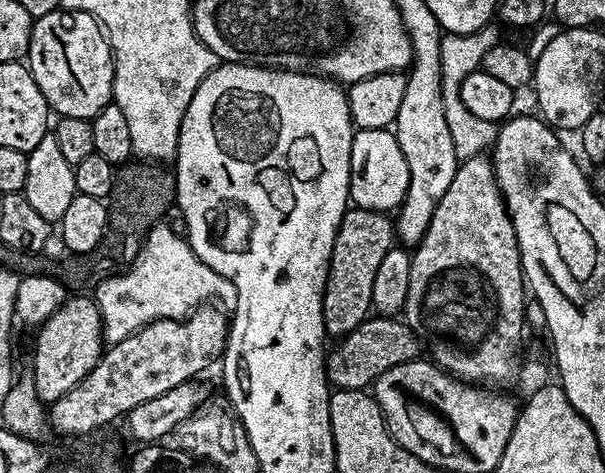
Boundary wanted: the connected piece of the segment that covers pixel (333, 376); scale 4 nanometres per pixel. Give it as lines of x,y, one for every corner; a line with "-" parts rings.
368,317
353,333
342,336
325,359
330,386
345,391
370,388
391,367
420,358
421,340
406,322
395,317

